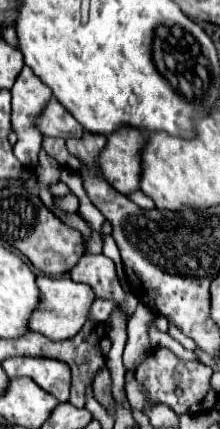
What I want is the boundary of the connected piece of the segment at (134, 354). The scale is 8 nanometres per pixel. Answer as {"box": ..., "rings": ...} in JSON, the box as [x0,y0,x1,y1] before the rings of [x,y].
{"box":[124,302,156,370],"rings":[[[142,302],[136,308],[136,312],[130,316],[130,320],[128,320],[128,342],[126,342],[126,348],[124,348],[126,370],[136,370],[136,366],[152,350],[148,328],[150,328],[150,322],[154,318],[156,318],[156,314],[152,310],[148,310],[148,306],[144,306]]]}

